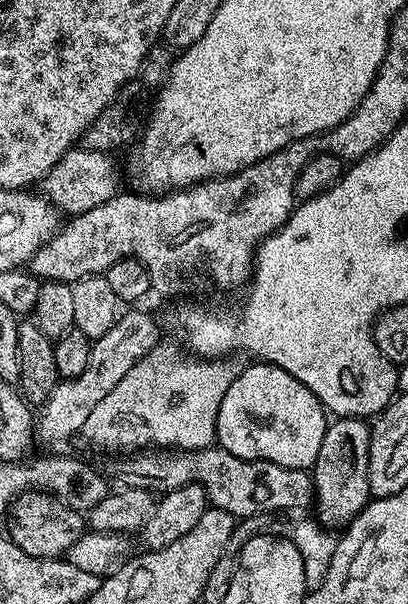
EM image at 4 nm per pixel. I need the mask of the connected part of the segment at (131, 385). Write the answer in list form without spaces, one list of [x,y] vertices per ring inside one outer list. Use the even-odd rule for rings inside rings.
[[[171,344],[163,346],[156,346],[141,358],[125,378],[93,407],[82,435],[88,436],[97,447],[147,450],[152,447],[150,444],[156,444],[154,447],[159,450],[195,452],[216,443],[217,410],[221,410],[221,398],[225,398],[225,390],[229,390],[235,380],[237,368],[227,364],[231,362],[223,358],[192,358],[190,355],[182,356]]]

